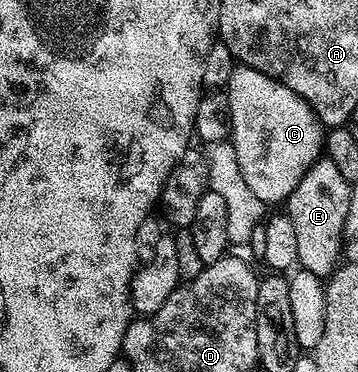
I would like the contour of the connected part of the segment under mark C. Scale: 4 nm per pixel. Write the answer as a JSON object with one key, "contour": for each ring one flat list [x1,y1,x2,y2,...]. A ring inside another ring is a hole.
{"contour":[[236,66,226,87,232,119,231,144,251,193,265,206,287,201,304,171,319,159,325,129,308,104,290,86,253,68]]}

